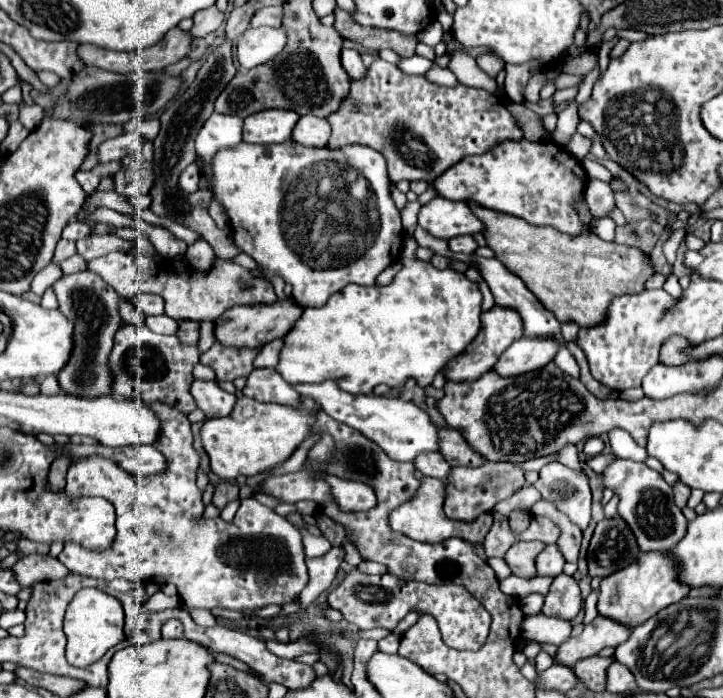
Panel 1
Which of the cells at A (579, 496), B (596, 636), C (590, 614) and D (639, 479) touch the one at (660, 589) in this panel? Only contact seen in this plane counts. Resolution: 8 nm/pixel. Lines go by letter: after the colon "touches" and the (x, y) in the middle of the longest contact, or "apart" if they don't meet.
A: apart
B: touches (616, 621)
C: touches (596, 602)
D: touches (655, 551)

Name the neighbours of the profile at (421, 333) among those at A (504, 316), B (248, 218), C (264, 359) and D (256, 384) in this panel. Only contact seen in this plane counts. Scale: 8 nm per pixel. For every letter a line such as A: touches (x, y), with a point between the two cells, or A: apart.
A: touches (467, 346)
B: touches (336, 292)
C: touches (280, 352)
D: touches (283, 377)

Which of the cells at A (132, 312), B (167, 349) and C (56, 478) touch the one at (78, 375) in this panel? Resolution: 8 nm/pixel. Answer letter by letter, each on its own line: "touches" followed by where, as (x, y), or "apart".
A: touches (118, 309)
B: touches (109, 361)
C: apart

